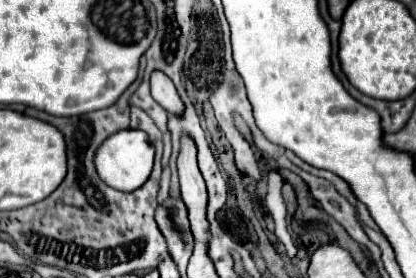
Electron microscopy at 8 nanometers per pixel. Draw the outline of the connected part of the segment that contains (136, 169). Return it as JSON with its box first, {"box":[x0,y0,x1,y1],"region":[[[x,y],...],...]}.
{"box":[95,129,155,193],"region":[[[123,129],[115,135],[111,135],[101,147],[99,153],[95,155],[95,167],[99,177],[113,189],[131,193],[133,189],[139,189],[143,181],[149,179],[153,171],[153,161],[155,161],[155,149],[149,141],[149,135],[145,131],[137,129]]]}

